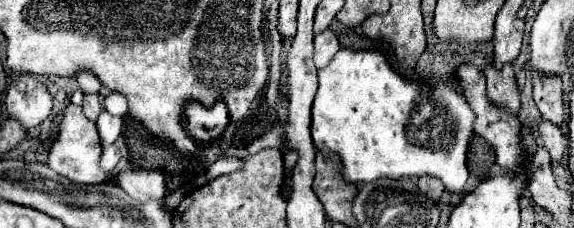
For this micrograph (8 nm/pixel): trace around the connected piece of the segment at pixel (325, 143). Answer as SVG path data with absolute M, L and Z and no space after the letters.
M341 48L335 58L319 70L319 88L313 102L311 134L315 148L321 152L337 152L343 164L343 180L359 184L377 178L399 180L405 176L435 176L449 192L461 192L467 178L467 150L473 138L475 112L457 88L447 82L407 80L393 70L381 50L349 50Z

